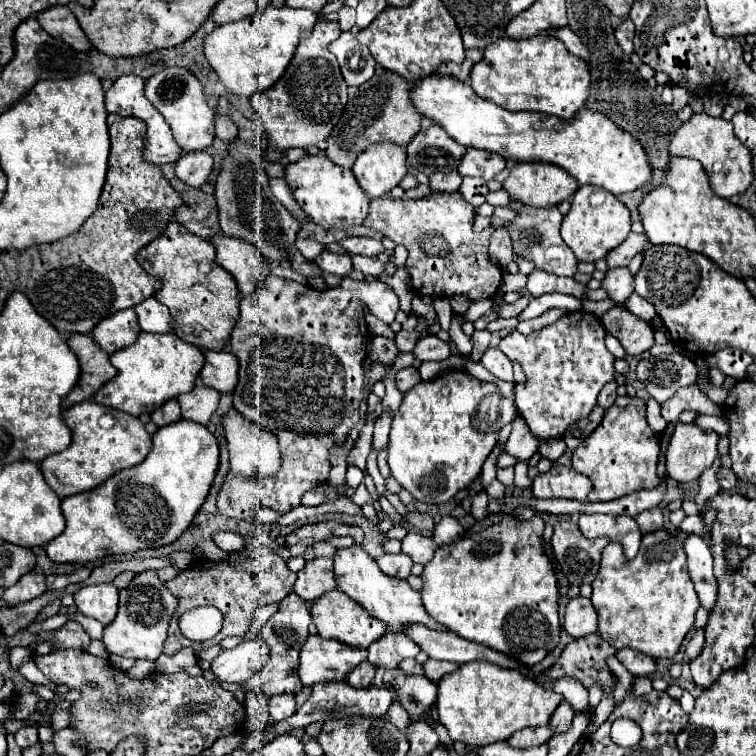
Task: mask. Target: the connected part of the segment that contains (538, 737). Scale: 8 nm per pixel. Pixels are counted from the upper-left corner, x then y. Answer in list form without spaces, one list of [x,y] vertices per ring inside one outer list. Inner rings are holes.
[[[540,726],[540,728],[524,728],[520,732],[514,732],[508,740],[508,744],[512,748],[532,748],[532,746],[540,746],[546,744],[550,738],[554,736],[552,728],[548,726]]]

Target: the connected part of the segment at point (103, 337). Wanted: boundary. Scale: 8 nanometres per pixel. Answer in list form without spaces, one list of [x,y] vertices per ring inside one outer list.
[[[128,308],[128,310],[120,310],[120,312],[104,318],[100,324],[96,324],[96,328],[92,330],[92,338],[106,354],[112,354],[112,352],[136,342],[138,332],[140,332],[140,326],[138,326],[136,314],[132,308]]]

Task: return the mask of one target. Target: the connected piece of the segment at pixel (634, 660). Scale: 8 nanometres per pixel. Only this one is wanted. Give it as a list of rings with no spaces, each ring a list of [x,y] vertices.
[[[624,648],[624,650],[616,652],[616,658],[634,676],[646,676],[646,674],[656,672],[656,662],[650,656],[644,656],[642,652],[632,652],[630,648]]]

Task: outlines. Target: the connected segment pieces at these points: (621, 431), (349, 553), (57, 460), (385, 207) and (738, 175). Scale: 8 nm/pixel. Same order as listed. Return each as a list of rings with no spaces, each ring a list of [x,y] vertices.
[[[618,396],[606,410],[600,426],[572,452],[572,468],[592,480],[594,488],[588,494],[590,502],[608,502],[660,484],[656,474],[658,450],[660,436],[652,432],[646,422],[646,402],[640,398]]]
[[[358,544],[338,548],[334,552],[334,576],[336,576],[336,584],[340,590],[344,590],[352,600],[356,600],[362,608],[366,608],[370,616],[384,620],[392,628],[392,632],[404,632],[404,626],[410,622],[420,622],[428,628],[442,630],[442,626],[436,620],[432,620],[428,616],[428,612],[424,610],[420,594],[416,590],[412,590],[406,584],[406,580],[384,576],[380,572],[376,560],[372,556],[368,556]]]
[[[84,400],[76,406],[70,406],[62,418],[72,432],[72,442],[66,450],[62,450],[54,456],[48,456],[40,464],[44,480],[60,498],[80,494],[80,492],[100,486],[112,474],[140,464],[146,458],[146,454],[150,452],[152,438],[146,432],[144,424],[138,418],[124,414],[120,410],[100,406],[94,400]]]
[[[434,192],[422,200],[392,200],[390,196],[382,196],[370,202],[370,214],[364,220],[366,228],[372,228],[396,244],[404,244],[408,250],[408,274],[414,290],[422,296],[454,296],[464,294],[470,300],[492,298],[502,284],[502,270],[490,262],[488,258],[488,240],[492,236],[492,228],[486,228],[482,234],[472,230],[474,224],[474,208],[460,198],[458,192]]]
[[[704,112],[692,114],[690,120],[686,120],[674,132],[674,138],[670,142],[670,154],[698,160],[706,168],[712,192],[716,192],[716,196],[720,196],[720,198],[732,198],[736,194],[742,194],[754,180],[752,152],[738,144],[736,136],[732,132],[732,122],[728,122],[724,118],[712,118]]]

